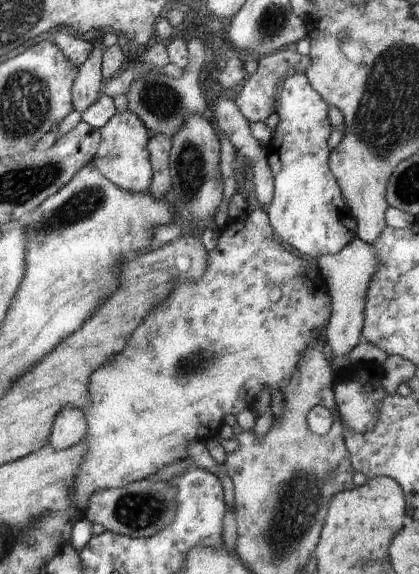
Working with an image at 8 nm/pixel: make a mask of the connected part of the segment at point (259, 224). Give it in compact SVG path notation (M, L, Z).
M258 208L247 212L243 219L230 220L228 224L221 229L221 236L218 239L216 247L209 252L209 263L207 271L199 281L175 281L171 295L161 301L154 311L144 319L138 328L127 340L125 349L116 355L111 361L104 363L96 372L92 373L89 384L90 404L85 409L85 419L87 433L84 440L87 442L87 453L84 462L79 466L79 472L75 478L73 487L73 503L80 514L86 510L89 498L94 492L100 489L119 489L127 484L152 477L164 466L179 460L188 458L188 445L191 441L206 442L215 439L221 427L224 424L224 418L228 414L236 416L244 408L252 408L257 396L270 390L270 394L275 391L282 391L291 381L291 376L297 371L297 366L302 355L307 351L311 344L311 339L317 337L322 341L327 340L328 319L331 315L331 296L327 284L324 282L317 260L310 257L302 257L291 253L276 236L270 221L267 217L267 211L264 208Z

